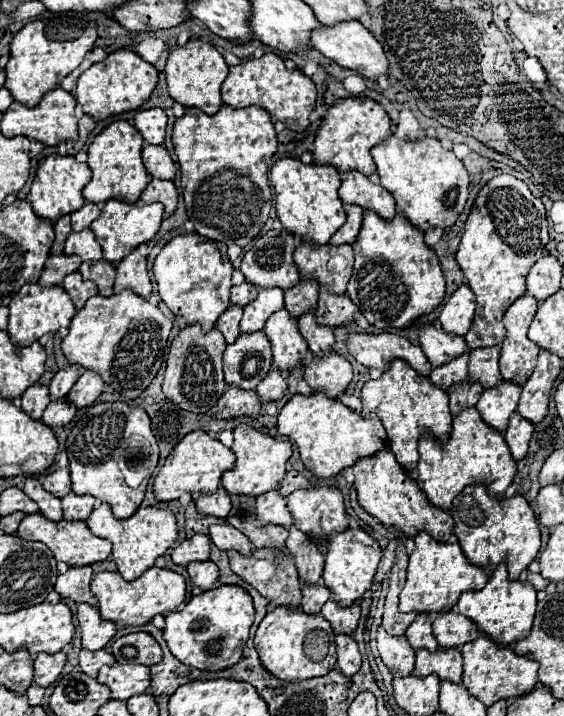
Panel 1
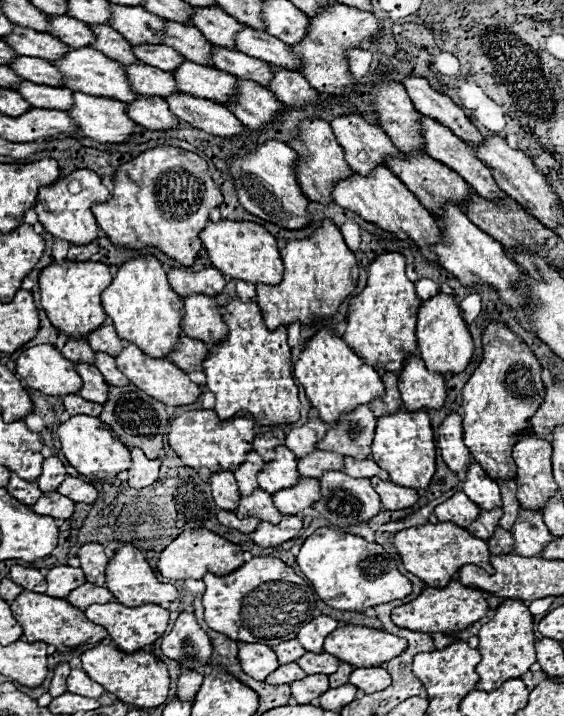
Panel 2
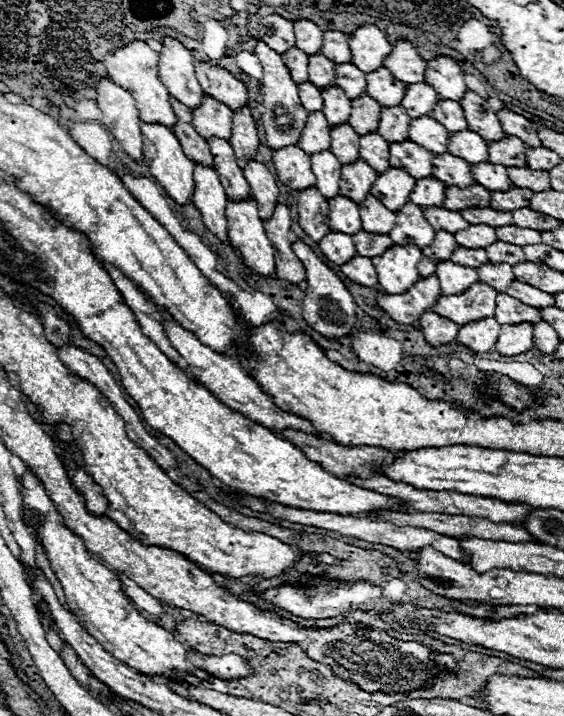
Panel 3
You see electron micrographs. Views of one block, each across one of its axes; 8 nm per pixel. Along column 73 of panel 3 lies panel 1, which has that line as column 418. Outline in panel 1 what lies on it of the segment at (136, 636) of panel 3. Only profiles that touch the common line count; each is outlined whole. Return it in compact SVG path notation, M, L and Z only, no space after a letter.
M418 532L414 536L414 552L410 554L408 562L408 578L404 584L404 590L400 594L400 610L402 612L440 612L440 610L450 610L462 592L474 590L474 588L484 588L488 580L488 572L480 566L474 566L468 562L464 556L460 544L450 544L450 542L438 542L434 540L428 532Z

